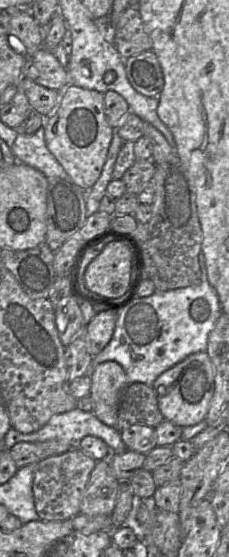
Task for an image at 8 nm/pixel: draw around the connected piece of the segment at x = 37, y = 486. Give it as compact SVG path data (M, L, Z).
M79 447L50 456L37 463L33 477L35 509L42 520L63 521L80 514L80 504L97 461Z

